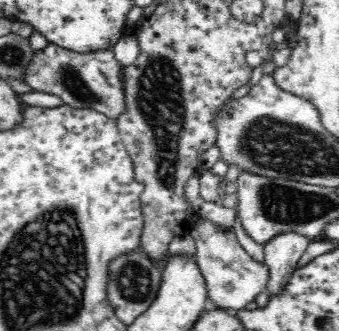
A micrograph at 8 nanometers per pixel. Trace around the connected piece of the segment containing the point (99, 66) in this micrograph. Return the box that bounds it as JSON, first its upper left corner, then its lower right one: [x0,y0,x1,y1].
[21,42,125,120]

